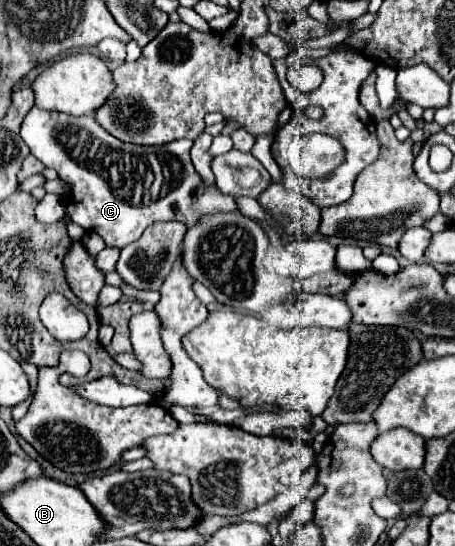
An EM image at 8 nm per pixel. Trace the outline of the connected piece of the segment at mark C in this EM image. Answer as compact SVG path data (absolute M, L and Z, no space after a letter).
M30 108L20 136L44 166L54 168L72 188L66 204L70 222L100 234L106 246L124 248L140 238L146 226L162 220L180 220L188 228L202 214L234 212L232 196L200 184L190 162L192 140L174 140L162 146L134 146L98 128L94 116L70 116L54 110Z

